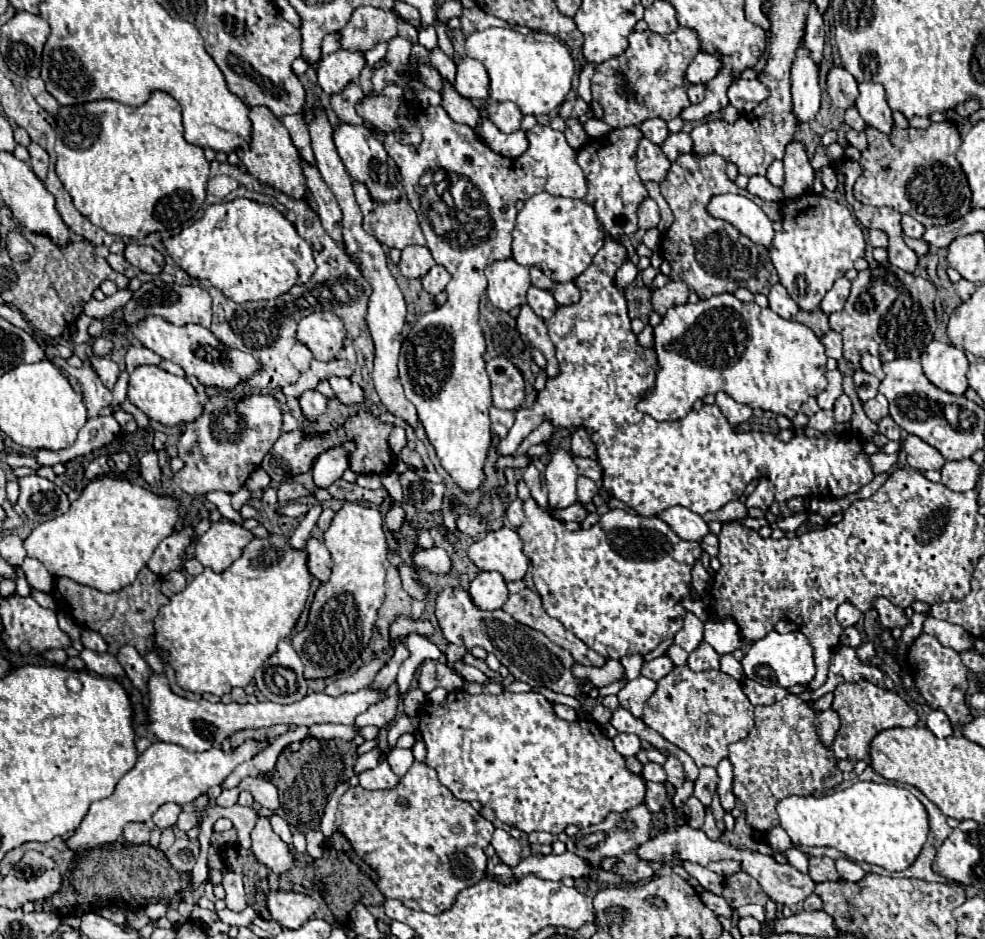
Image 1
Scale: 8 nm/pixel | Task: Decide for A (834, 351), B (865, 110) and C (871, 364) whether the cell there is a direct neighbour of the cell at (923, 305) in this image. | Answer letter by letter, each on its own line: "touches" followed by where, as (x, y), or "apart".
A: touches (841, 340)
B: apart
C: touches (868, 353)

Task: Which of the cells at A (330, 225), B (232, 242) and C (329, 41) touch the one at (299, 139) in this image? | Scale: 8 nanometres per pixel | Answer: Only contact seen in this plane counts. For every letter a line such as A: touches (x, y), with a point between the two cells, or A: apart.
A: touches (308, 162)
B: apart
C: apart

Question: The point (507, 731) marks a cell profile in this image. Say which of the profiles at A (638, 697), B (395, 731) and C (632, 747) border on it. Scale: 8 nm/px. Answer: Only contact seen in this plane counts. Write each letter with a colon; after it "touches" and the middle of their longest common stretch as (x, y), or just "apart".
A: apart
B: touches (418, 724)
C: touches (617, 750)

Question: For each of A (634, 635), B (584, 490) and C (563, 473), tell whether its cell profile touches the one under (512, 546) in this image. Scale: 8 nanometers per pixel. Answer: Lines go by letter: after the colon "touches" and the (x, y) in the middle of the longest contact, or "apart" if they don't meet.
A: touches (522, 546)
B: apart
C: apart

